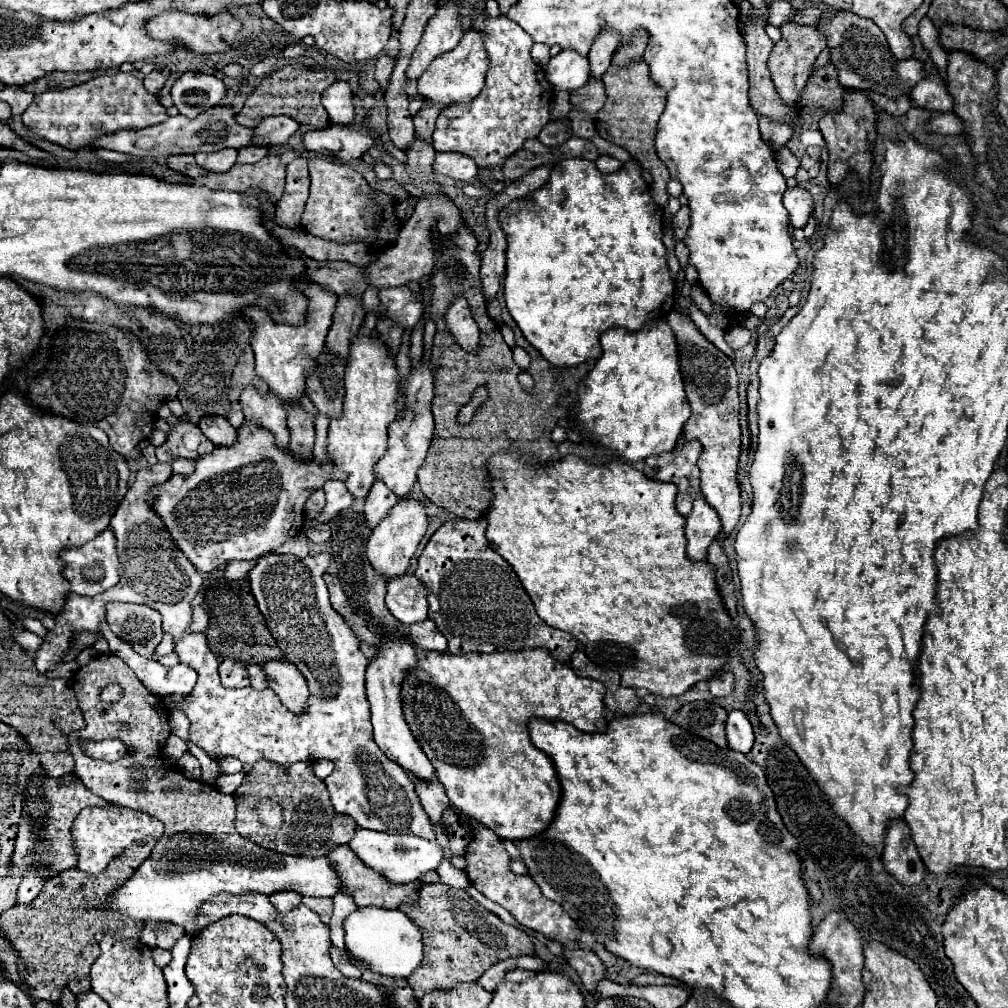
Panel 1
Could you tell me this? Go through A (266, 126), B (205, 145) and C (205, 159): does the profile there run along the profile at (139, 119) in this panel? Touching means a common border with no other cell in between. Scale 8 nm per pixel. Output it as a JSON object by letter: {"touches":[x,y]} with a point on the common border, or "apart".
{"A":"apart","B":{"touches":[128,128]},"C":"apart"}

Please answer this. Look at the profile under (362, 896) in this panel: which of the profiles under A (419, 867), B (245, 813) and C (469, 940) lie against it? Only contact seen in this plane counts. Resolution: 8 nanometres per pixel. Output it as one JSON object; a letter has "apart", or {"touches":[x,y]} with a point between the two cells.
{"A":{"touches":[376,872]},"B":{"touches":[336,846]},"C":{"touches":[413,900]}}

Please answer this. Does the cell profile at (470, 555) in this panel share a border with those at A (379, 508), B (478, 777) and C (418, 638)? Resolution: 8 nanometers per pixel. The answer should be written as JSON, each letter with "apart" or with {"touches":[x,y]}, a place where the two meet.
{"A":"apart","B":{"touches":[512,650]},"C":{"touches":[440,632]}}

